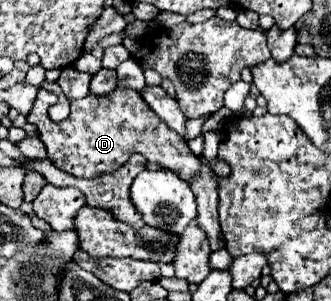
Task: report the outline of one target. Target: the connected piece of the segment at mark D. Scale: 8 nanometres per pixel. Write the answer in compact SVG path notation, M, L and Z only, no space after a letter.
M40 88L28 122L38 128L40 140L46 144L52 162L76 178L116 172L116 168L122 168L134 152L144 154L148 162L156 162L176 172L182 180L196 180L196 176L200 176L202 158L192 154L188 144L174 130L170 130L152 112L152 108L148 108L148 104L144 104L144 98L138 92L130 88L116 88L110 96L102 98L88 94L80 100L72 100L72 112L62 122L52 122L48 108L50 92Z

